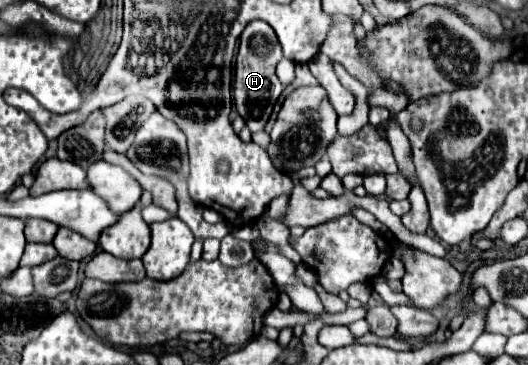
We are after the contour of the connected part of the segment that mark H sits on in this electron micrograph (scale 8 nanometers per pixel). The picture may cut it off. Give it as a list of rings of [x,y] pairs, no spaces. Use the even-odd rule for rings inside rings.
[[[252,21],[240,35],[240,47],[236,55],[236,69],[234,69],[234,83],[232,83],[232,99],[246,121],[248,129],[260,131],[264,129],[266,121],[270,119],[272,107],[278,101],[284,85],[276,77],[276,65],[282,59],[282,49],[274,29],[266,21]]]

